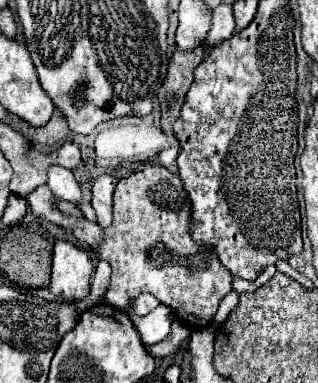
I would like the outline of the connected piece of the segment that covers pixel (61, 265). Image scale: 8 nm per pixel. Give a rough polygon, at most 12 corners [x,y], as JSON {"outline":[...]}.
{"outline":[[56,240],[50,292],[64,302],[90,294],[84,250]]}

